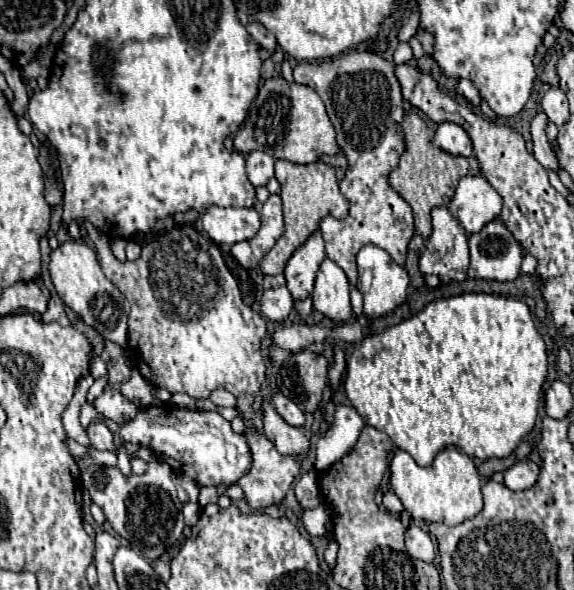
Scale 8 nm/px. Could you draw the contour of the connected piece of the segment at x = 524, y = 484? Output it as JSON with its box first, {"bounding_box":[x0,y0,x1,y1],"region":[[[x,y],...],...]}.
{"bounding_box":[504,459,540,491],"region":[[[524,459],[504,471],[504,485],[512,491],[526,491],[538,481],[538,475],[540,467],[530,459]]]}

